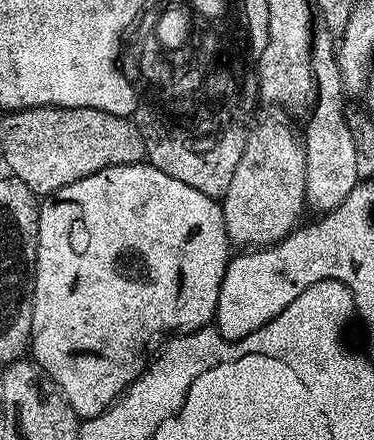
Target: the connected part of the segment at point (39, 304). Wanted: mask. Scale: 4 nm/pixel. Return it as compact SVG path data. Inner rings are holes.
M149 162L105 168L96 174L88 174L88 178L80 178L80 182L72 182L50 193L41 201L38 210L38 257L34 271L32 330L29 346L34 363L44 369L46 375L64 394L64 398L68 398L75 414L80 418L99 416L101 412L110 408L111 404L125 392L126 387L146 367L148 363L146 343L157 332L166 332L165 334L195 332L197 328L207 327L217 317L220 288L231 256L232 245L226 236L221 203L215 197L200 194L200 190L192 190L192 186L164 174L164 170L156 170Z

